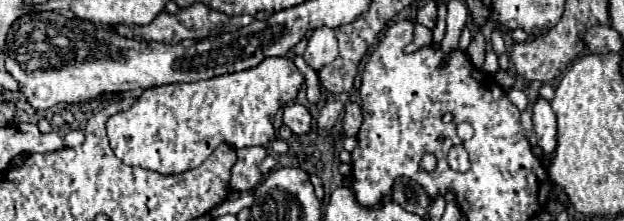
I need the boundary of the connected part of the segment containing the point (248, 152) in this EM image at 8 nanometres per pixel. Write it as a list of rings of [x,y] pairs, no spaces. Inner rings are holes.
[[[245,147],[237,149],[237,163],[231,173],[231,189],[233,191],[251,191],[263,181],[263,173],[259,171],[259,161],[267,157],[265,147]]]

